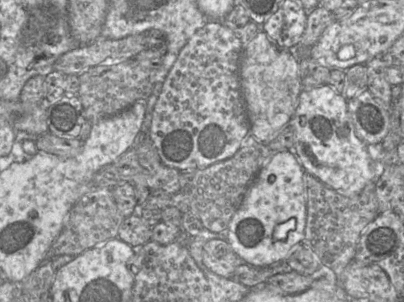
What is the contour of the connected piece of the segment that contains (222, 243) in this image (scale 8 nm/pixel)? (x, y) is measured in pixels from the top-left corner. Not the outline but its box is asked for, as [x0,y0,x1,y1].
[203,239,242,278]

